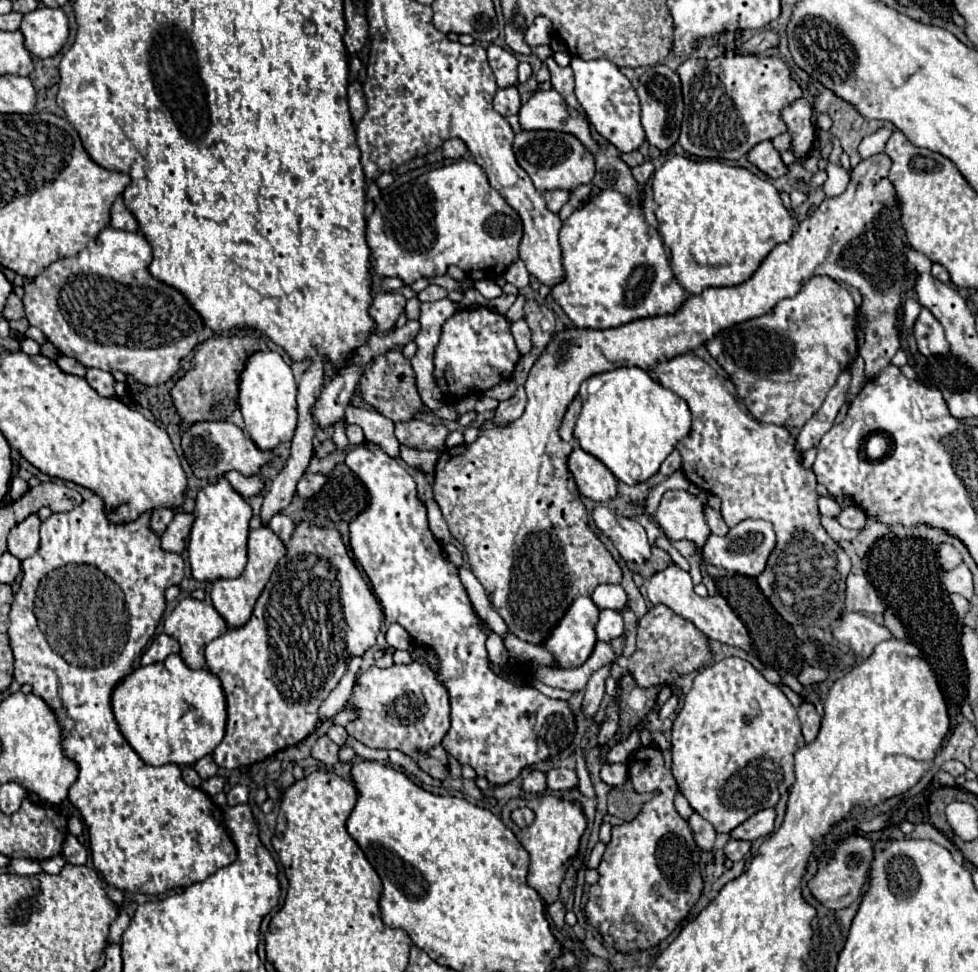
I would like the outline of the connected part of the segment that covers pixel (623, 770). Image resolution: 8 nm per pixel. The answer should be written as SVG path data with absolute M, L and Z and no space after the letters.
M607 764L601 768L601 778L611 786L623 786L627 782L627 766Z

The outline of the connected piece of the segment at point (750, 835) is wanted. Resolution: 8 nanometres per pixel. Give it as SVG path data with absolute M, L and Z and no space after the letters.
M767 808L761 810L757 814L753 814L749 820L745 820L743 824L739 824L735 830L731 830L731 838L735 840L757 840L757 838L765 838L773 832L773 820L775 820L775 810Z

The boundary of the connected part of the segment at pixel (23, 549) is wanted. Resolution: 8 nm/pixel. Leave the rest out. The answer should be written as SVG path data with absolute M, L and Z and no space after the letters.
M31 514L19 526L15 526L7 538L9 552L19 560L33 556L39 548L39 526L41 526L41 520L37 514Z

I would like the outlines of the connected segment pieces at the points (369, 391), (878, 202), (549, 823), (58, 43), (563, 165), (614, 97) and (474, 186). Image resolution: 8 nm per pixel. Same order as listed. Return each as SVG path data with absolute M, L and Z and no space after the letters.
M389 350L381 356L377 356L363 372L363 376L359 378L359 386L357 386L365 398L365 402L369 402L373 408L377 408L383 416L391 418L393 422L407 422L413 420L421 414L423 402L415 384L415 370L411 366L411 360L403 356L401 350Z
M875 154L867 160L861 160L853 170L851 170L851 180L849 180L849 186L843 194L839 196L831 196L831 198L825 198L819 208L799 224L799 230L791 236L789 242L783 242L783 244L777 244L771 254L765 258L765 262L759 266L759 270L751 276L751 280L739 284L739 286L731 286L731 288L705 288L699 296L691 296L679 312L671 314L671 316L655 316L655 318L643 318L643 320L635 320L635 322L629 322L629 324L623 324L623 326L617 326L617 328L607 328L607 330L593 330L593 328L577 328L577 326L569 326L569 328L563 328L559 330L553 340L547 344L545 352L537 358L537 362L533 364L531 372L529 372L529 378L525 382L525 390L527 390L527 406L525 406L525 412L521 418L509 422L509 424L495 424L495 418L489 418L485 420L481 426L479 426L479 436L473 444L461 444L461 446L455 446L455 448L447 448L439 460L437 460L437 466L435 466L435 482L433 482L433 494L435 494L435 500L443 512L443 518L445 522L449 524L449 530L451 530L451 536L461 542L465 546L465 552L467 552L467 558L469 558L469 564L471 564L471 572L475 574L475 578L483 584L485 592L487 592L487 598L493 606L493 610L499 612L499 616L505 620L507 628L517 634L519 640L523 642L529 642L529 644L543 644L551 630L557 626L557 622L563 618L563 614L569 610L569 606L573 604L575 598L579 596L591 596L595 586L599 586L599 582L607 582L607 584L619 584L621 582L621 568L617 566L615 558L609 554L609 550L603 546L603 542L595 536L595 532L589 528L589 516L587 516L587 510L583 506L583 500L581 500L581 494L579 494L579 488L573 480L573 474L569 472L567 468L567 450L565 450L565 442L559 438L559 426L561 426L561 420L563 420L563 414L567 410L567 406L573 402L573 398L577 396L579 392L579 386L583 380L587 380L589 376L593 374L601 374L601 372L607 372L607 370L615 370L615 368L621 368L621 366L637 366L637 368L643 368L643 370L653 370L657 362L663 362L663 360L671 360L679 354L687 354L687 352L693 352L695 348L699 348L701 344L709 342L719 330L725 330L729 326L735 326L739 322L745 322L745 320L751 320L751 318L757 318L757 316L763 316L767 314L779 300L783 298L791 298L795 296L803 282L807 282L809 278L813 276L821 276L821 274L827 274L831 276L833 280L843 280L845 284L851 284L853 288L859 290L863 302L861 302L861 312L865 314L865 342L863 346L859 348L859 356L865 360L865 376L867 378L873 378L877 376L885 366L889 366L893 354L899 350L899 336L897 336L897 330L895 330L895 324L897 324L897 316L899 316L899 310L901 310L901 300L903 300L903 290L901 290L901 284L905 282L911 266L909 266L909 260L907 260L907 244L905 244L905 230L903 230L903 224L899 222L901 220L901 200L897 198L897 192L895 192L895 186L891 184L889 180L889 168L891 168L891 158L887 154Z
M539 796L539 798L513 798L509 804L505 804L501 816L509 816L515 806L529 806L535 812L535 820L527 828L517 828L507 818L505 818L505 822L515 832L515 836L523 844L523 848L529 852L531 862L529 862L527 884L531 888L535 888L547 904L551 904L559 898L559 886L563 882L563 876L565 876L567 868L573 864L573 858L577 856L579 840L587 826L585 814L573 802L555 798L555 796Z
M37 8L23 16L25 48L37 58L55 56L69 38L69 20L61 8Z
M519 132L515 136L513 148L515 148L515 156L517 156L519 166L529 174L529 178L533 180L533 184L539 192L545 192L545 190L567 190L567 192L571 192L581 184L589 184L595 176L593 154L573 134L565 134L565 132Z
M577 56L571 58L571 68L575 72L575 94L581 106L585 108L589 122L595 126L595 130L607 138L619 152L633 152L637 150L645 140L645 130L641 126L641 106L635 88L627 80L627 76L621 74L621 70L607 62L607 60L591 60L585 62Z
M457 160L383 194L375 212L367 220L367 242L373 250L373 270L381 276L399 276L405 284L413 284L419 278L443 276L451 264L461 266L461 270L473 280L501 276L517 258L521 236L523 226L519 214L515 214L503 196L489 186L483 168L473 160Z

